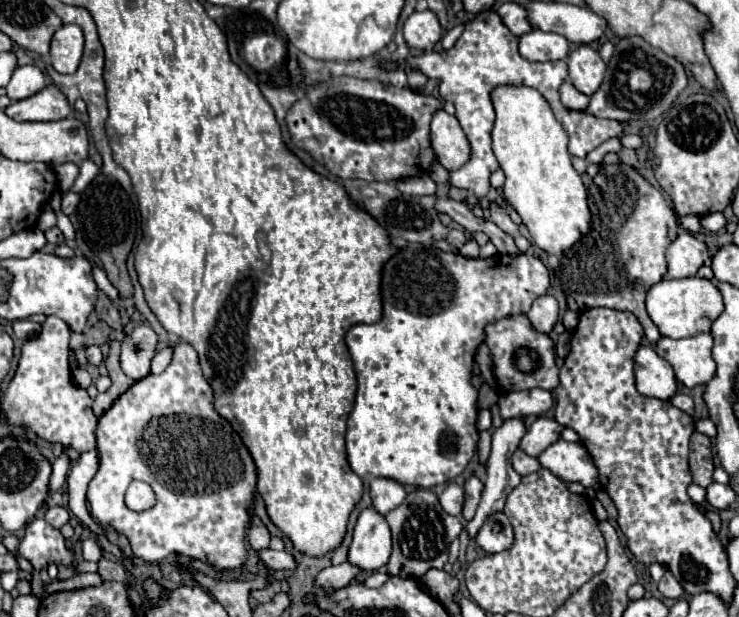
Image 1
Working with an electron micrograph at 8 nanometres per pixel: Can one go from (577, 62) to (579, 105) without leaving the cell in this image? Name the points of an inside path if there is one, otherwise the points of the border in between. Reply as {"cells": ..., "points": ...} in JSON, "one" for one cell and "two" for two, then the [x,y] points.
{"cells":"two","points":[[569,78],[569,80],[571,80],[571,82],[574,84],[575,90],[577,92],[582,92],[586,95],[592,96]]}

